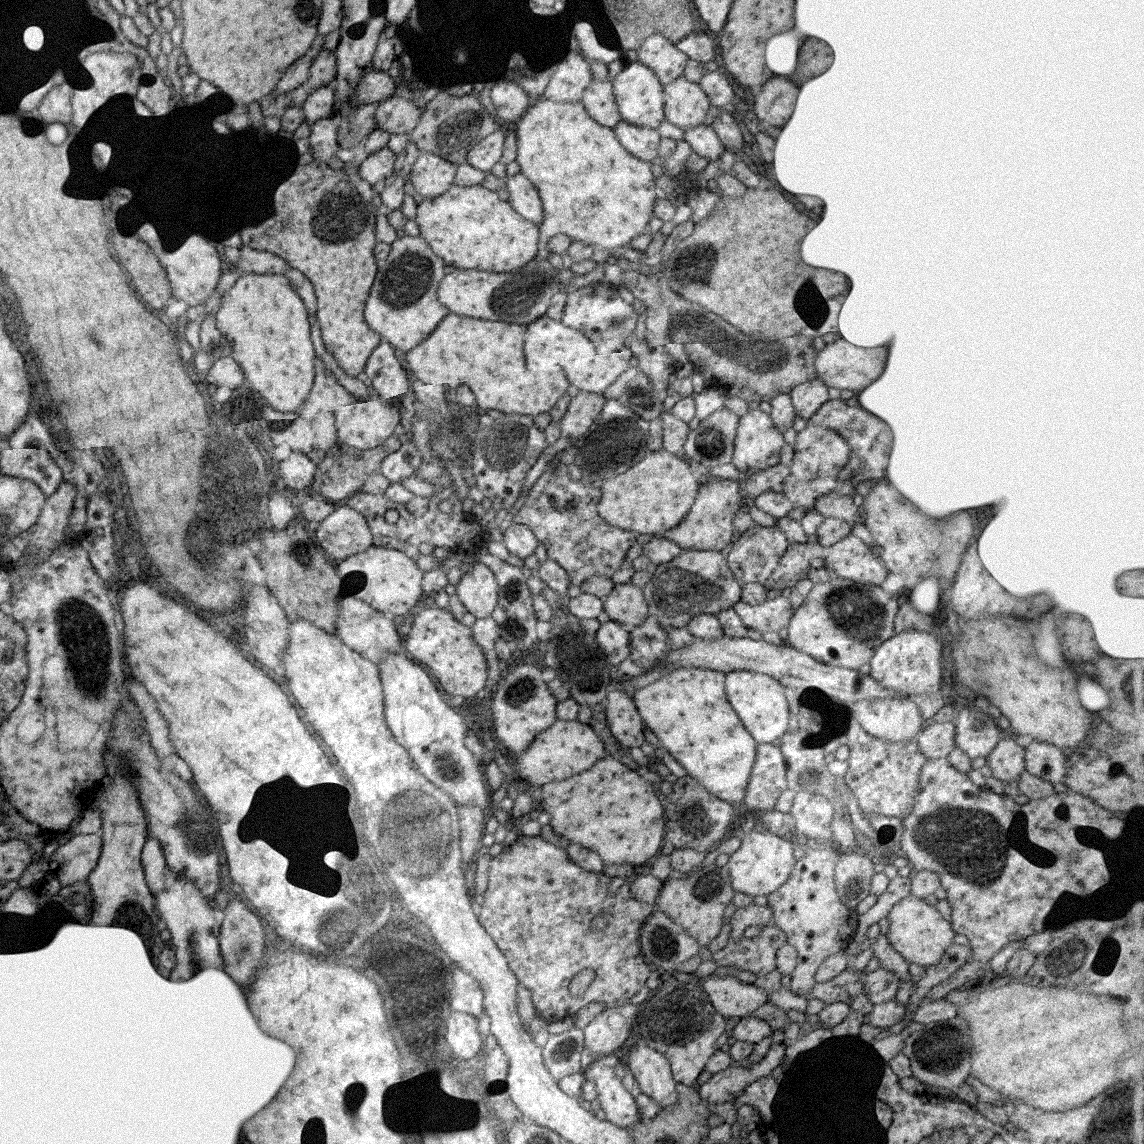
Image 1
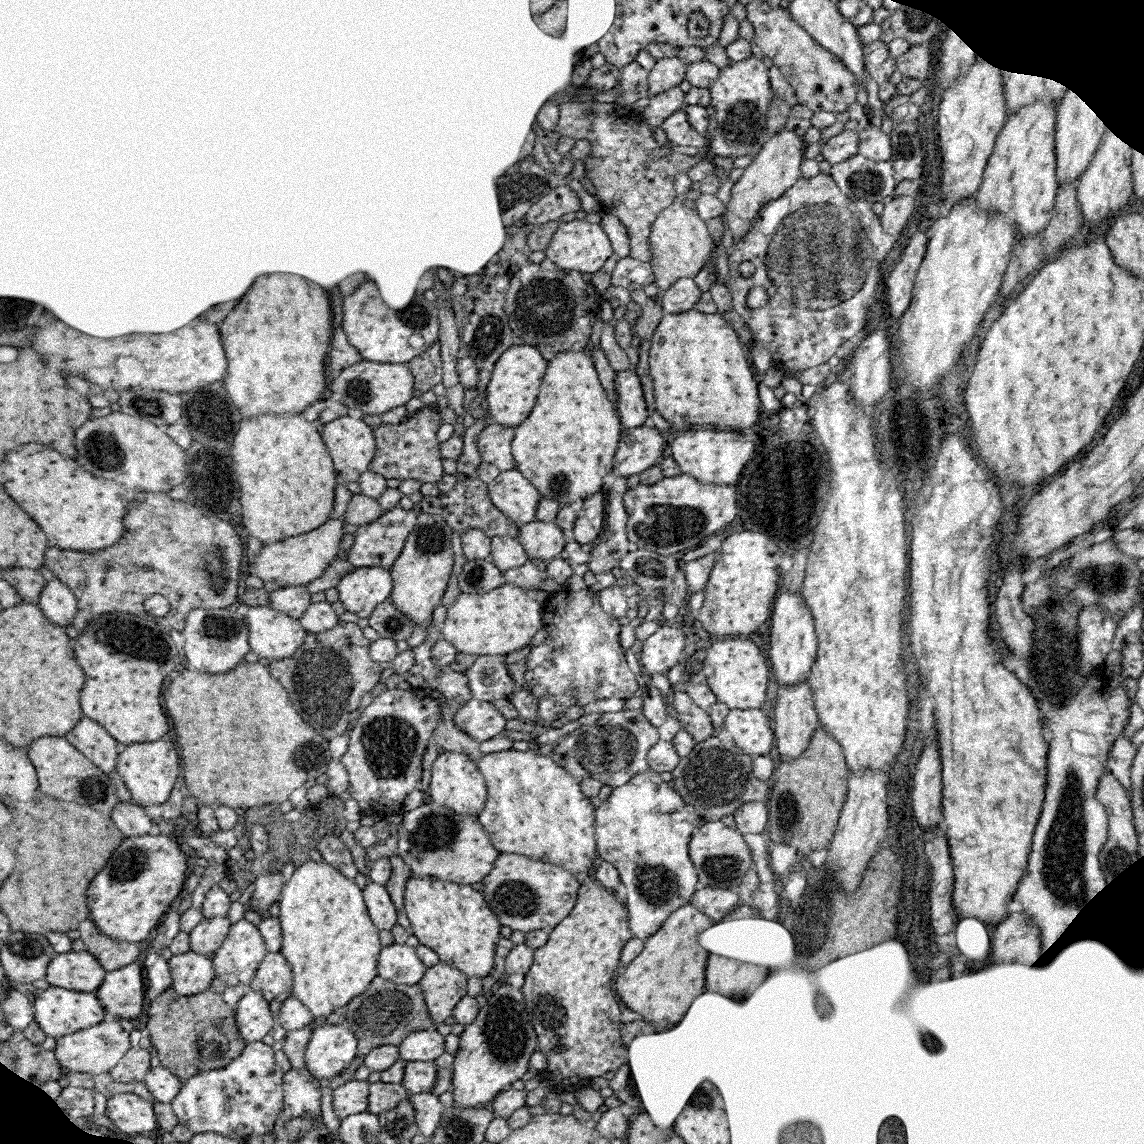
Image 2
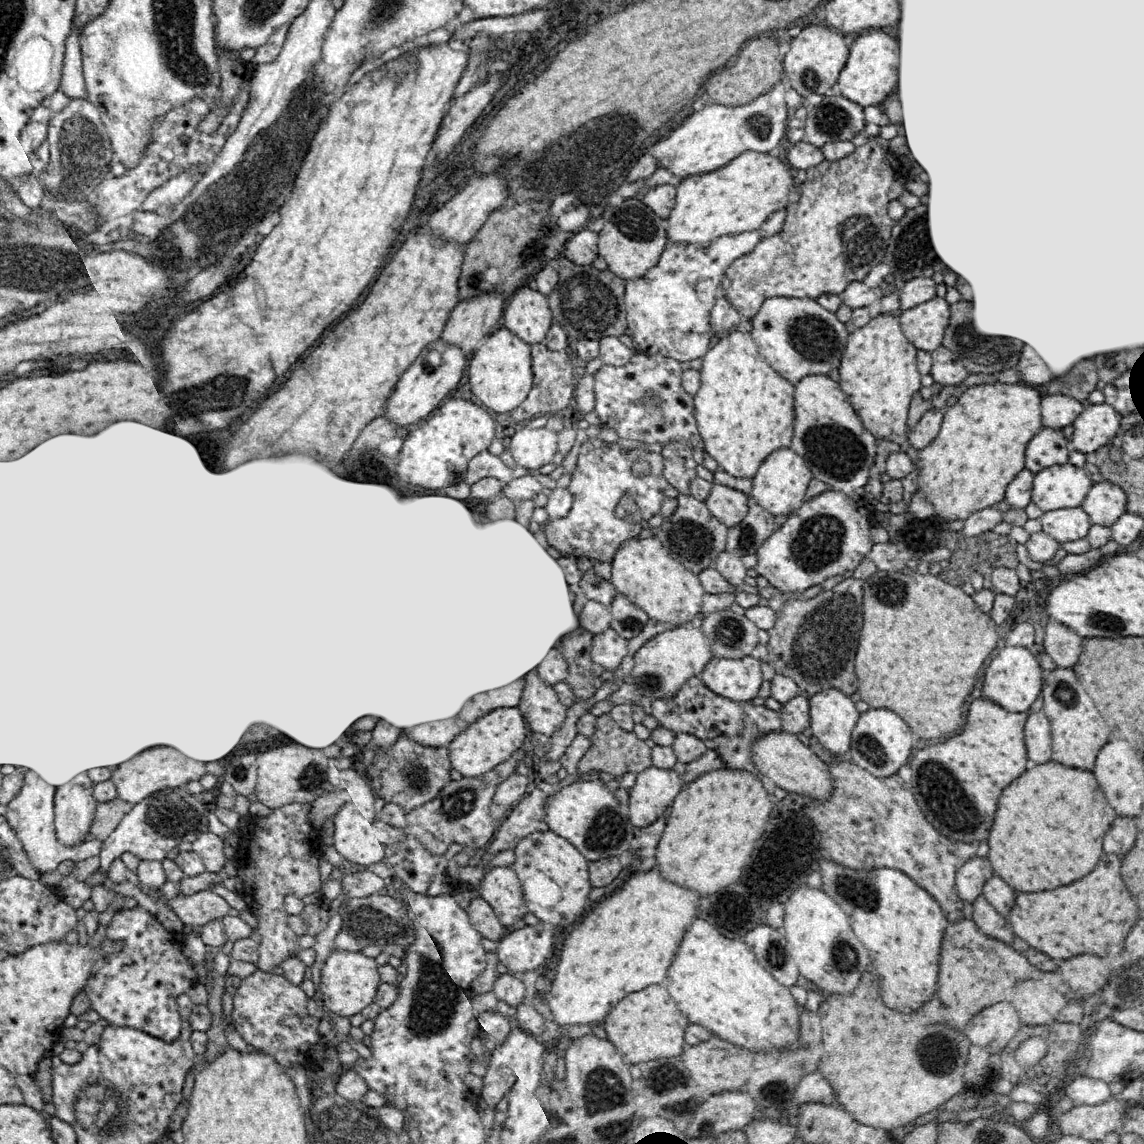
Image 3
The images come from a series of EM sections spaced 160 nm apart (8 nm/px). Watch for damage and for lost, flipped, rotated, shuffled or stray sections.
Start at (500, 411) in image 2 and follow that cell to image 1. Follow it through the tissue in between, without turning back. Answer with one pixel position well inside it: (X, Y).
(759, 701)

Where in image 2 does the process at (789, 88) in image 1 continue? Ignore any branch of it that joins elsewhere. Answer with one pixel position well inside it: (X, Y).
(130, 819)

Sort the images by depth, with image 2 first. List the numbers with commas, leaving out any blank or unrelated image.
2, 3, 1

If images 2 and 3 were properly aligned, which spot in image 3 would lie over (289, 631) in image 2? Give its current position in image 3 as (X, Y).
(817, 696)

